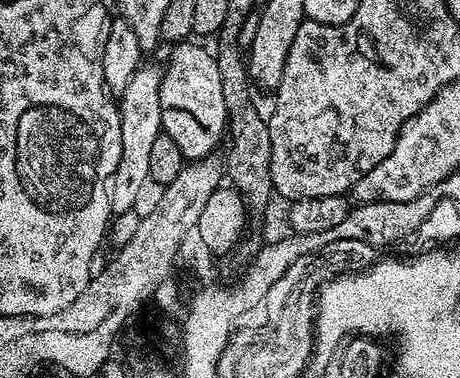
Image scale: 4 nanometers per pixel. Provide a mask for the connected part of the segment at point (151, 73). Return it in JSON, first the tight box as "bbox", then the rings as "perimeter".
{"bbox":[109,63,162,217],"perimeter":[[[142,63],[135,70],[131,82],[119,94],[121,121],[119,122],[119,166],[109,186],[109,206],[114,217],[132,213],[138,189],[149,178],[149,162],[155,138],[161,130],[161,111],[159,110],[159,86],[161,85],[162,65]]]}

